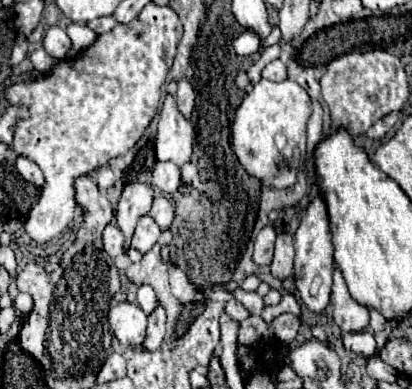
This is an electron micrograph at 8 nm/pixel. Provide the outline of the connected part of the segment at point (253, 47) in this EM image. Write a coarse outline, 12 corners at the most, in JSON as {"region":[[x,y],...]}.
{"region":[[246,30],[234,40],[238,56],[260,50],[260,38]]}

